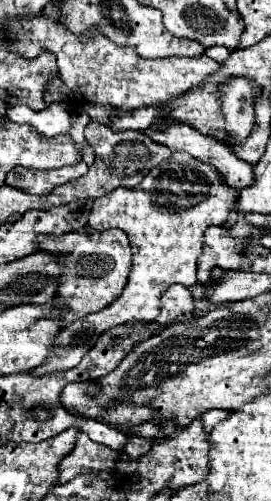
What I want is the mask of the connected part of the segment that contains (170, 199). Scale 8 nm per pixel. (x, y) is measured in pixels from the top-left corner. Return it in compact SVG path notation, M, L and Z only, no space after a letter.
M173 152L171 158L153 168L147 180L151 182L147 190L117 188L97 198L89 214L89 226L95 230L121 228L129 236L133 268L123 294L107 308L67 324L57 336L55 350L33 370L35 374L49 374L77 366L101 332L129 320L155 320L159 314L159 296L171 284L183 284L185 288L197 284L197 260L203 252L205 230L211 224L223 224L229 218L237 202L235 188L231 188L211 164L195 160L193 156L187 156L187 152Z

